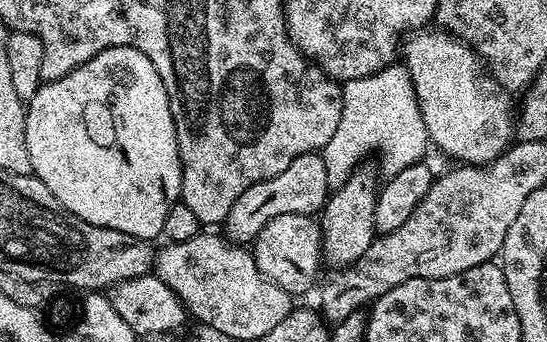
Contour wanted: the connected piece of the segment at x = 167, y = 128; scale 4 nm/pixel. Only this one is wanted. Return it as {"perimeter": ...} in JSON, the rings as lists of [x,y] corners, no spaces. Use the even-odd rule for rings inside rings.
{"perimeter":[[[138,48],[103,50],[74,72],[43,83],[26,104],[26,152],[30,152],[32,174],[54,192],[58,204],[92,226],[156,240],[164,233],[166,214],[180,201],[182,164],[170,100],[158,68]]]}

